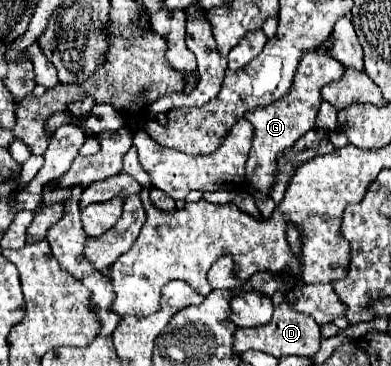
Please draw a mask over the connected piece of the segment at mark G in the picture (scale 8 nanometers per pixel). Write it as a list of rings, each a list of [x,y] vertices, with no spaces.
[[[313,49],[303,55],[299,69],[295,73],[291,91],[281,101],[275,101],[269,107],[253,109],[253,111],[245,113],[245,119],[251,121],[251,125],[255,125],[253,147],[251,147],[249,161],[247,161],[247,183],[251,185],[249,187],[251,191],[261,191],[261,193],[269,195],[269,189],[273,189],[273,183],[277,177],[279,155],[285,149],[293,147],[301,135],[305,135],[309,129],[315,127],[315,117],[317,117],[319,105],[321,105],[321,87],[339,79],[343,75],[343,71],[345,71],[345,67],[339,61],[331,59],[327,53],[321,53],[319,49]]]

